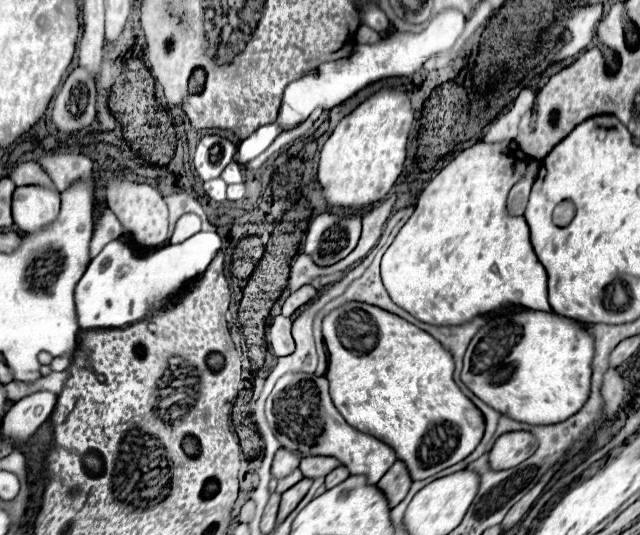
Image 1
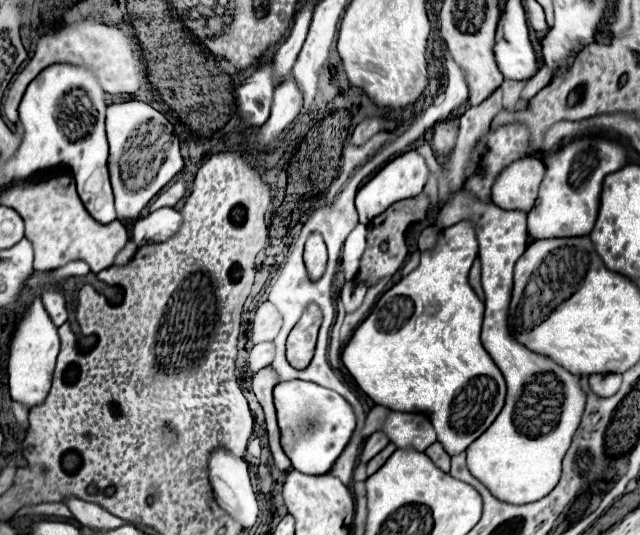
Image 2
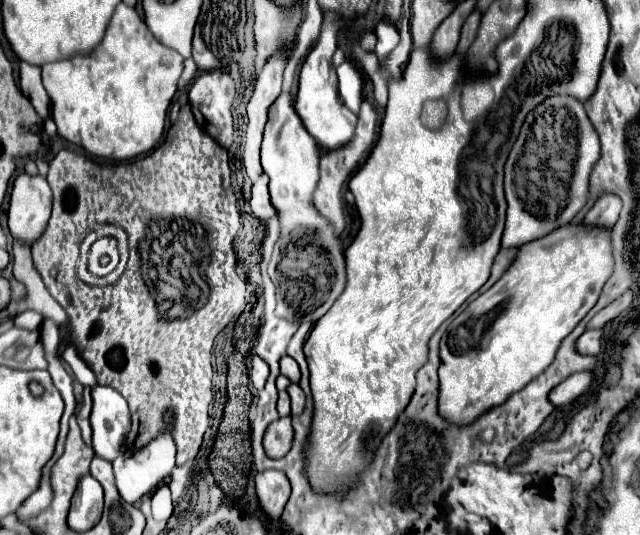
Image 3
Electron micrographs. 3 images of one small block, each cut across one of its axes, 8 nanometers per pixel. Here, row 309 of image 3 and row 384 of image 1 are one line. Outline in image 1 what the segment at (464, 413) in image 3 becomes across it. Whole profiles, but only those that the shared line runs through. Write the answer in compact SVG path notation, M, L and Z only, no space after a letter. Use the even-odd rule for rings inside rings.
M520 308L508 318L506 326L504 320L500 324L500 316L496 316L478 330L466 350L460 378L480 400L504 416L528 424L554 424L558 420L566 420L566 416L572 416L578 408L582 408L582 404L586 404L590 394L592 360L594 336L590 334L590 324L556 312Z

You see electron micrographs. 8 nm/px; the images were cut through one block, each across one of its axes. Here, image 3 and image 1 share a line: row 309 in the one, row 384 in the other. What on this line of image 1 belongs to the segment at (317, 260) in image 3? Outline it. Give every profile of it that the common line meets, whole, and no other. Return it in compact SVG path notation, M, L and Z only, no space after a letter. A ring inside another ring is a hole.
M288 372L282 376L272 394L266 400L266 416L272 432L280 440L282 448L302 456L334 456L338 458L352 474L362 474L368 478L368 484L376 484L388 468L396 462L396 452L380 442L374 436L358 432L352 428L342 414L336 410L330 396L330 382L326 376L306 374L306 372Z

